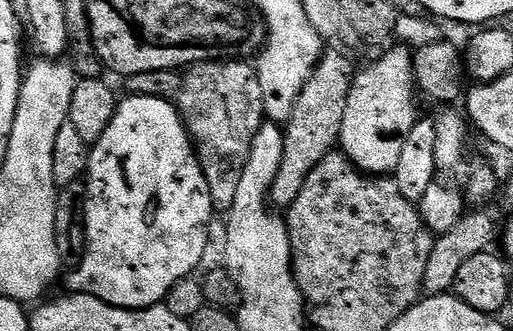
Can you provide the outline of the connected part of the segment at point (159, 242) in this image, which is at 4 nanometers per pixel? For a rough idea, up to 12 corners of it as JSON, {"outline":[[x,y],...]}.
{"outline":[[128,95],[91,148],[68,283],[163,304],[214,208],[169,100]]}

